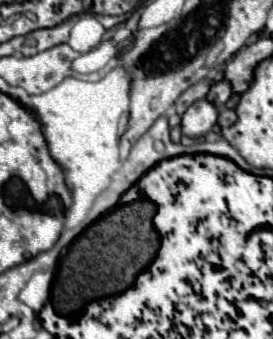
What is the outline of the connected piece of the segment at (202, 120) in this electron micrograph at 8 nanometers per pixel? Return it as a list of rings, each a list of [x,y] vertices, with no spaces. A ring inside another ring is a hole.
[[[210,100],[194,102],[182,116],[182,132],[190,138],[204,136],[218,122],[218,106]]]

